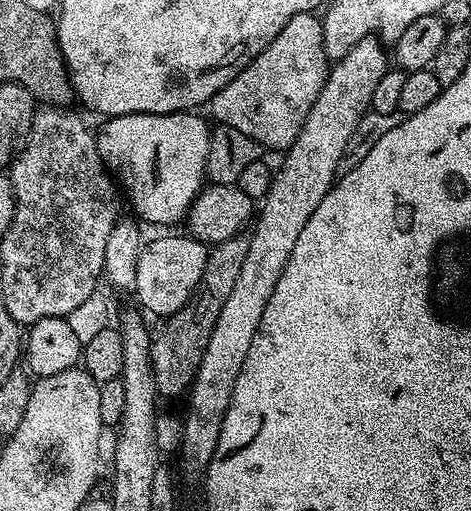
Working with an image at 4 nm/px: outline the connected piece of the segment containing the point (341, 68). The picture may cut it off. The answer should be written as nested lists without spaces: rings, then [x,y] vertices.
[[[368,36],[329,67],[328,77],[324,80],[318,98],[314,98],[314,106],[310,106],[310,114],[306,114],[306,122],[302,122],[298,138],[294,138],[294,142],[283,153],[284,161],[281,162],[280,169],[275,169],[270,190],[259,205],[258,215],[251,229],[252,236],[247,237],[248,249],[246,258],[242,261],[242,270],[234,281],[234,290],[230,290],[230,298],[226,298],[222,305],[218,322],[214,322],[214,334],[210,334],[210,342],[206,342],[206,354],[202,354],[196,377],[192,379],[192,386],[186,393],[188,414],[184,418],[184,430],[180,430],[178,434],[178,451],[180,450],[180,464],[188,476],[203,477],[214,458],[214,450],[218,450],[218,434],[222,434],[222,422],[226,418],[226,410],[230,410],[234,382],[238,382],[238,374],[242,374],[242,362],[246,362],[246,354],[250,354],[250,342],[254,342],[258,322],[262,322],[262,314],[266,314],[266,302],[270,302],[270,294],[274,294],[274,286],[278,286],[278,278],[282,278],[282,270],[286,270],[286,262],[290,262],[290,254],[294,254],[294,245],[298,243],[306,222],[310,222],[310,214],[318,210],[318,202],[326,198],[337,179],[339,160],[350,136],[357,129],[359,120],[371,109],[378,81],[382,74],[390,70],[390,56],[384,51],[385,45],[377,37]]]

